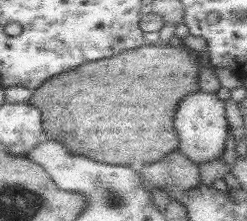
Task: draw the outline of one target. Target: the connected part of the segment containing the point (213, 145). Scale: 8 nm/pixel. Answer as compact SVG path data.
M195 92L193 95L185 97L183 103L179 103L179 111L175 115L175 131L179 135L178 149L195 166L213 162L224 155L225 143L227 143L227 126L225 102L217 94Z

